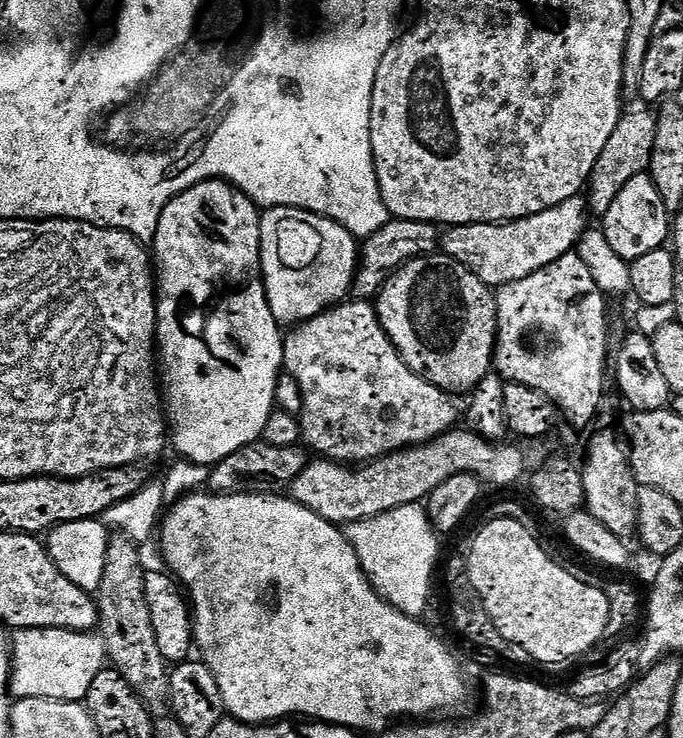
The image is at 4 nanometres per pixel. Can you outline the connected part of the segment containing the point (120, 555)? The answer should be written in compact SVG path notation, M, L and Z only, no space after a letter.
M116 534L108 542L106 570L100 583L98 607L107 659L132 684L136 695L149 706L170 696L170 668L158 650L154 638L154 622L150 618L150 602L146 596L146 567L140 561L141 550L124 534Z

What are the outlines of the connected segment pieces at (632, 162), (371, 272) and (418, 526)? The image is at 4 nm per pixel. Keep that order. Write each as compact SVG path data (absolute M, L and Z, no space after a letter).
M641 107L637 112L625 111L621 115L618 126L614 126L614 134L610 134L602 154L598 154L598 162L594 162L592 177L586 185L586 203L593 217L603 218L606 210L610 210L614 198L618 198L618 193L626 186L626 182L647 173L654 150L658 116L655 111L647 112L647 107Z
M390 218L374 234L370 234L359 249L358 269L352 284L351 295L358 300L375 301L388 279L406 262L419 256L433 255L441 247L442 232L430 220L402 220Z
M419 503L386 510L386 514L347 525L346 535L376 593L398 611L423 617L432 596L432 575L436 572L441 540L432 527L427 507Z

